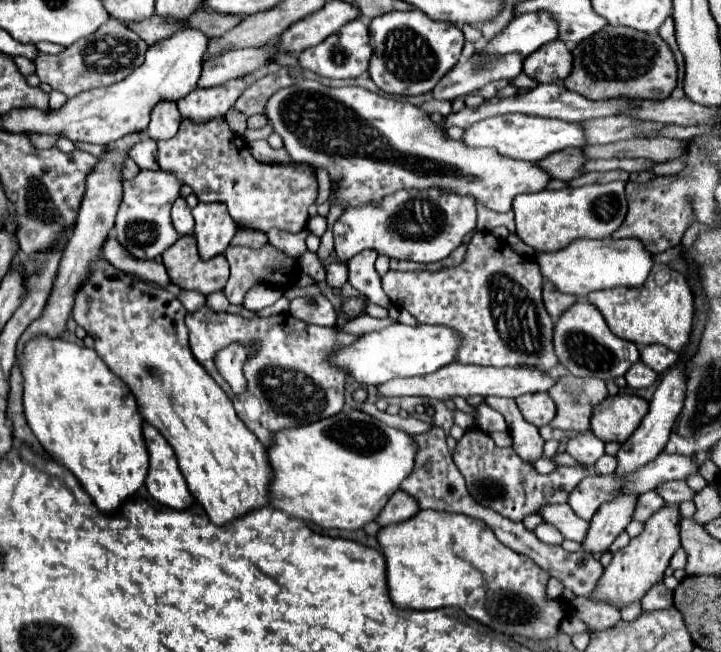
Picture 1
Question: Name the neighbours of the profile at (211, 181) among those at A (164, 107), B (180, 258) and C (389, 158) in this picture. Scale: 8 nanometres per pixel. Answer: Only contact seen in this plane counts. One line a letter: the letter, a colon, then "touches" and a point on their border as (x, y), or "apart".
A: touches (174, 134)
B: apart
C: touches (306, 164)

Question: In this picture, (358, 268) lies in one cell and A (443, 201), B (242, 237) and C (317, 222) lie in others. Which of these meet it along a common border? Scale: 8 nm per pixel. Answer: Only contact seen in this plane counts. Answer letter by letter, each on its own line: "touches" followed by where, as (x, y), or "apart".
A: touches (361, 251)
B: apart
C: apart

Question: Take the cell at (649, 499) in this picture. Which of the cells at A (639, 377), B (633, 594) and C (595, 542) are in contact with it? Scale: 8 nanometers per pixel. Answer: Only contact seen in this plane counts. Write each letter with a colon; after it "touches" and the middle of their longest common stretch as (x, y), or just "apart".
A: apart
B: touches (654, 513)
C: touches (634, 506)

